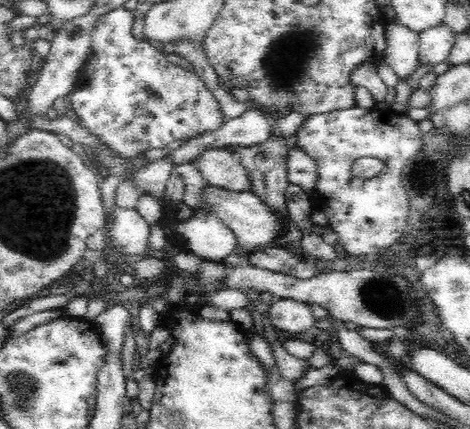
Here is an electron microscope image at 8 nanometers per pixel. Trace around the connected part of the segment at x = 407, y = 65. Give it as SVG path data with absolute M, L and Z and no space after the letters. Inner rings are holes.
M394 19L385 26L385 37L385 61L400 76L400 80L405 81L420 65L418 33Z

